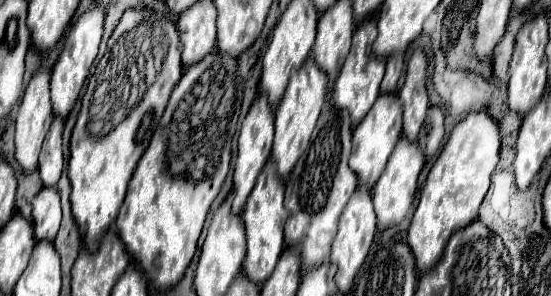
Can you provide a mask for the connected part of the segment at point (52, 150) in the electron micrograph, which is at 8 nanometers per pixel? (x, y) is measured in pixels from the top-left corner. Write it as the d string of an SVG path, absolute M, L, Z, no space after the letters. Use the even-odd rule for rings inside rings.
M55 116L39 154L39 174L45 186L57 186L57 180L63 170L61 134L63 134L63 118Z

